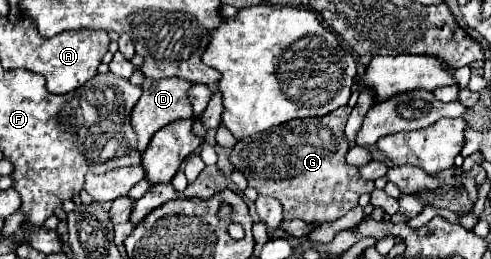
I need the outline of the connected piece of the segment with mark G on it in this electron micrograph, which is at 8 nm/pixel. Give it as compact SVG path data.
M345 105L325 117L293 119L273 131L253 135L253 139L241 139L231 149L229 161L247 177L249 187L255 187L259 195L281 201L285 219L331 223L357 207L363 193L375 189L373 181L359 177L359 167L345 161L345 155L351 149L345 137L345 123L351 109L351 105Z

